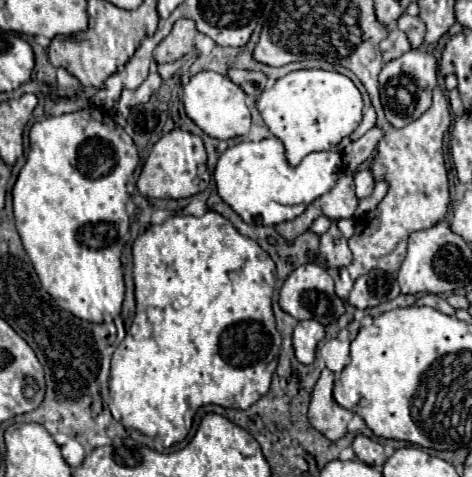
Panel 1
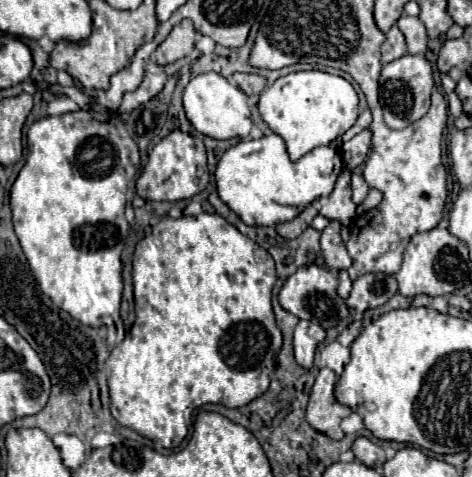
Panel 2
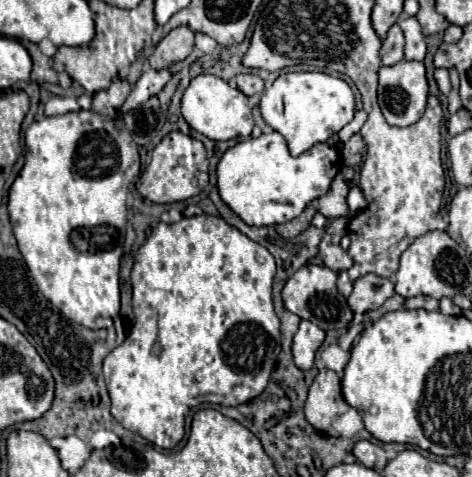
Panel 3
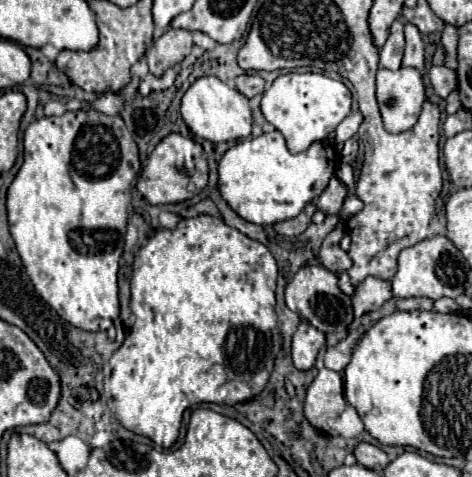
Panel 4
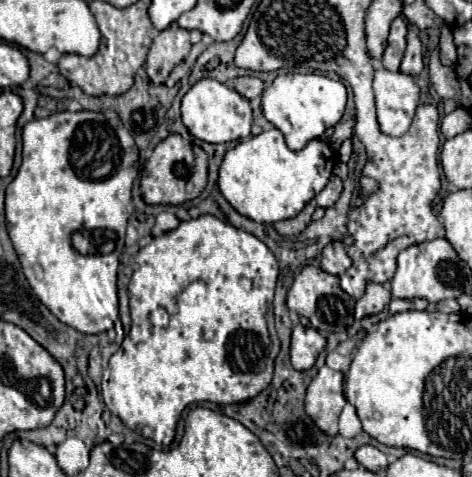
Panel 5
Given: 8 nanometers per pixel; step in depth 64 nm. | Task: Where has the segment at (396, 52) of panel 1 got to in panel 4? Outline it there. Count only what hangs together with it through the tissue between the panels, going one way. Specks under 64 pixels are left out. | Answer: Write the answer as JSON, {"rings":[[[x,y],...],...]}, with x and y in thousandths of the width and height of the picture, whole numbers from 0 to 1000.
{"rings":[[[839,42],[831,50],[826,75],[822,75],[814,101],[805,105],[805,138],[822,143],[822,147],[847,143],[852,113],[856,113],[856,50],[847,42]]]}

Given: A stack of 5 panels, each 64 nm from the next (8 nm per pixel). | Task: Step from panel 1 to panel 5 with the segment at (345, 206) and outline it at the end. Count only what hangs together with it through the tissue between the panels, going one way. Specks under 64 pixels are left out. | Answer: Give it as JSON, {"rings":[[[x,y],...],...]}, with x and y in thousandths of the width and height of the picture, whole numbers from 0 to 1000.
{"rings":[[[699,369],[691,394],[669,411],[669,428],[682,436],[699,436],[712,428],[720,403],[725,403],[725,377],[716,369]]]}

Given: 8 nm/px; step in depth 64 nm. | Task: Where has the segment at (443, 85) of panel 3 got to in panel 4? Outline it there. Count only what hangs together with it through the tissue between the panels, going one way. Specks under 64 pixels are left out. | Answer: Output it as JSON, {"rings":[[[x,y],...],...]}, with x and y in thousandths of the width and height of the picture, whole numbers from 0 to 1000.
{"rings":[[[915,138],[911,172],[932,205],[949,205],[949,197],[966,184],[966,151],[945,138]]]}

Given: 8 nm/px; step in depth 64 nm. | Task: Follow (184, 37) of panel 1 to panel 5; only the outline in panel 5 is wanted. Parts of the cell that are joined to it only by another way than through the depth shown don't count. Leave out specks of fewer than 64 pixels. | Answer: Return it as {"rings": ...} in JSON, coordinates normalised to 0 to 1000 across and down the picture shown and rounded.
{"rings":[[[360,55],[343,63],[318,96],[314,126],[309,126],[309,151],[322,176],[339,180],[356,168],[364,143],[381,134],[398,109],[403,109],[403,67],[386,63],[377,55]]]}

